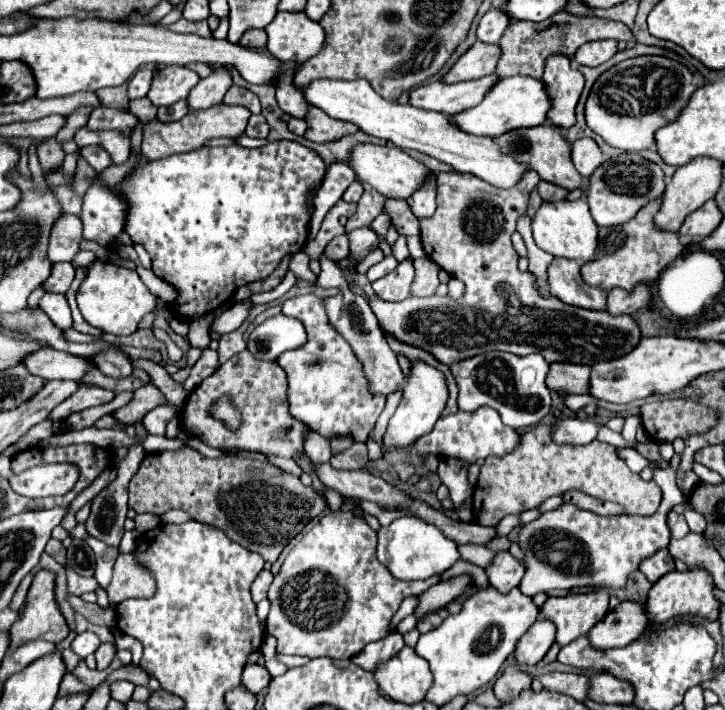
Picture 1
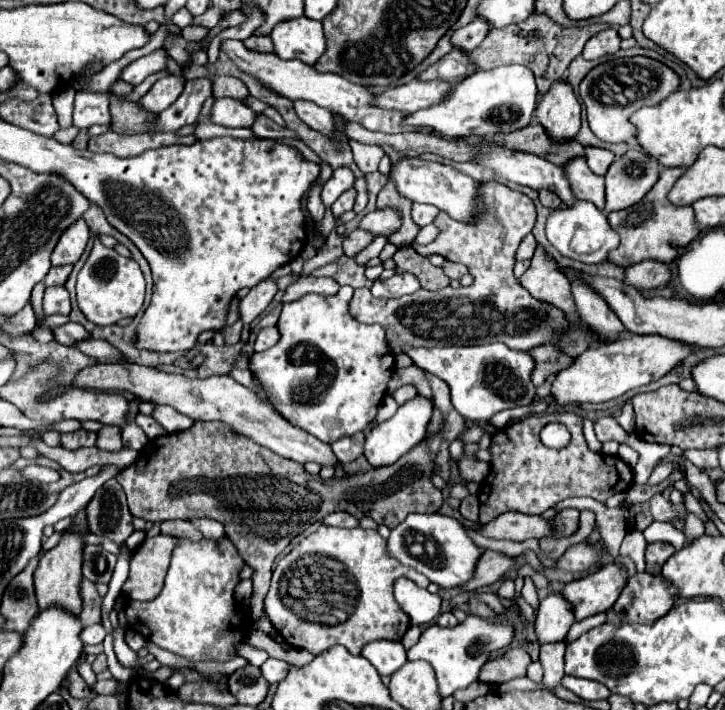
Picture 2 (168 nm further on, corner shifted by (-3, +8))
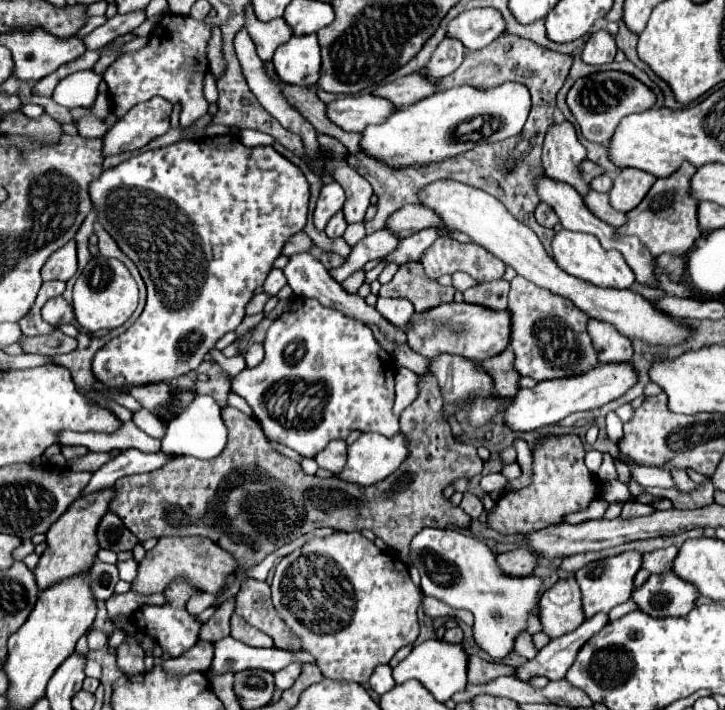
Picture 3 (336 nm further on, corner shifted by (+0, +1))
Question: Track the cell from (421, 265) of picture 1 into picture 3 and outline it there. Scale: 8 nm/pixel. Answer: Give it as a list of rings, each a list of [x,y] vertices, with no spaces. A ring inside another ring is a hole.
[[[404,263],[390,283],[382,285],[380,297],[404,297],[412,301],[416,313],[424,313],[442,303],[452,303],[456,289],[444,287],[424,273],[420,263]]]

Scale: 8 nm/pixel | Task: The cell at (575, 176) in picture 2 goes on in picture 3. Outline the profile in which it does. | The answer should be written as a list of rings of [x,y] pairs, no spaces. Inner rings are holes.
[[[590,191],[588,197],[584,197],[586,207],[602,221],[606,221],[612,227],[622,227],[626,223],[626,215],[620,215],[620,211],[616,211],[610,201],[608,201],[608,193],[596,193]]]

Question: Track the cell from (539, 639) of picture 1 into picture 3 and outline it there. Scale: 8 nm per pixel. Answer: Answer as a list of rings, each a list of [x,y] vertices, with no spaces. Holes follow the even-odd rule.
[[[574,577],[558,579],[556,585],[542,593],[540,621],[544,625],[544,633],[550,639],[574,631],[584,619],[586,617],[580,603],[580,587],[576,587]]]

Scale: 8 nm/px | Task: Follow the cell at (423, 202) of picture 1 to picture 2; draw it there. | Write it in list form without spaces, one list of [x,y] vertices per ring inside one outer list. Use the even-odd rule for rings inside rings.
[[[413,202],[413,222],[417,226],[427,226],[435,220],[435,216],[439,214],[439,208],[431,208],[429,204],[419,204],[419,202]]]

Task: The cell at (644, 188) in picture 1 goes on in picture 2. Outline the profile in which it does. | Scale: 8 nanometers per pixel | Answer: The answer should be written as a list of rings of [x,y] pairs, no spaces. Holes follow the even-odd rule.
[[[627,150],[623,156],[617,156],[605,174],[605,194],[607,196],[605,196],[603,212],[609,214],[609,212],[623,210],[623,208],[637,204],[653,188],[653,184],[659,180],[659,172],[661,172],[659,162],[649,154],[643,154],[637,150]]]

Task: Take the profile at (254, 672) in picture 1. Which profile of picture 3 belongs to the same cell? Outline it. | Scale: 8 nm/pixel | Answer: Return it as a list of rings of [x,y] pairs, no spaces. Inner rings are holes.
[[[290,663],[288,667],[280,669],[274,673],[274,679],[276,679],[276,689],[284,691],[288,687],[292,687],[292,683],[298,679],[300,675],[300,663]]]

